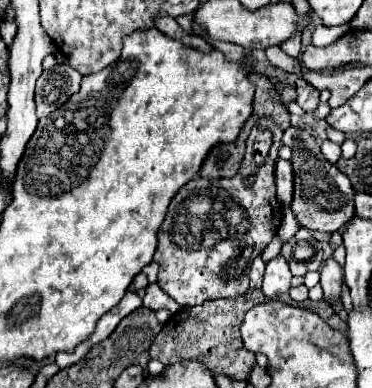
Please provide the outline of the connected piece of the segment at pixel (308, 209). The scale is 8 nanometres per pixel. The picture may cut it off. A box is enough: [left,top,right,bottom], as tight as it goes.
[283,127,355,231]

